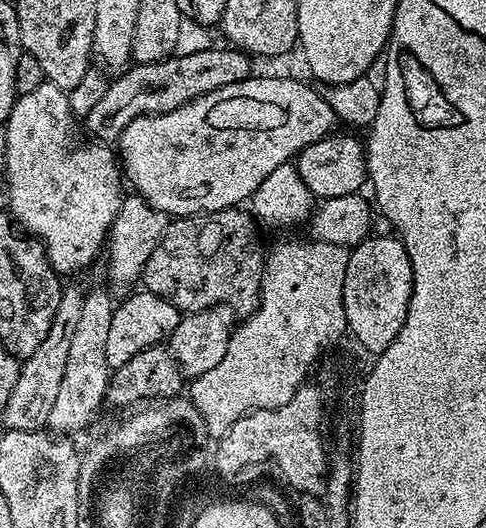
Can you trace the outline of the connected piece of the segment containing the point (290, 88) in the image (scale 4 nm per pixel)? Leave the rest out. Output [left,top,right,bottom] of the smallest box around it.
[117,75,337,219]

